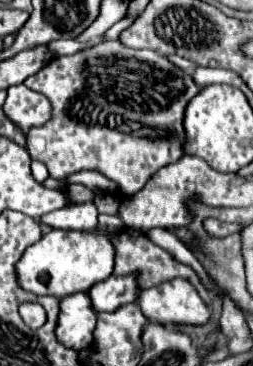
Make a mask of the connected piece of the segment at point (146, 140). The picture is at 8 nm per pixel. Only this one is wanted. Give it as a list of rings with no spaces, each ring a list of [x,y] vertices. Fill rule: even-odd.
[[[119,39],[101,41],[73,55],[53,57],[45,69],[39,69],[39,73],[27,77],[25,85],[47,95],[53,103],[53,119],[47,125],[35,127],[27,133],[27,151],[31,159],[45,163],[49,177],[53,179],[67,179],[75,171],[99,167],[103,175],[119,185],[119,193],[125,197],[135,195],[161,167],[177,163],[183,157],[183,109],[201,89],[189,73],[175,67],[165,55],[151,49],[125,47]]]

